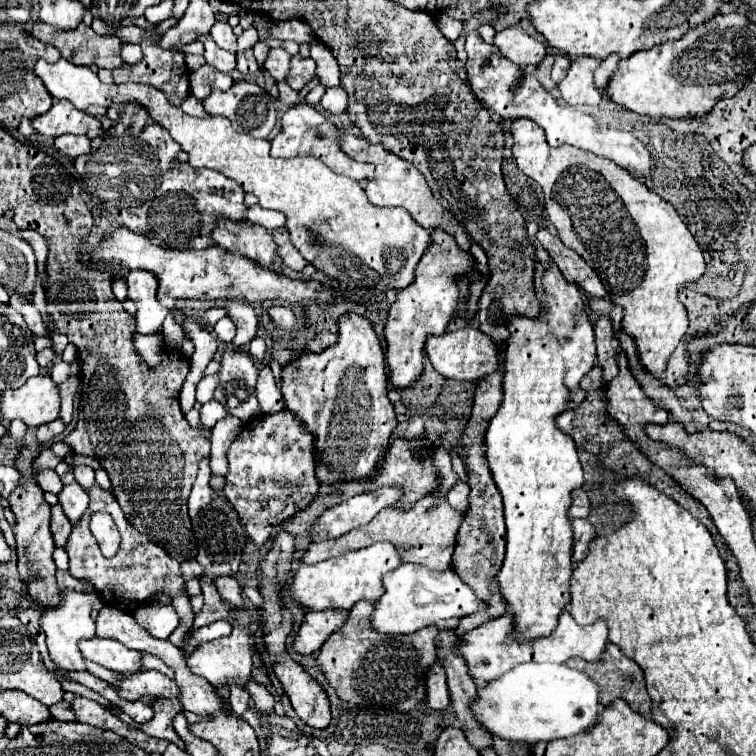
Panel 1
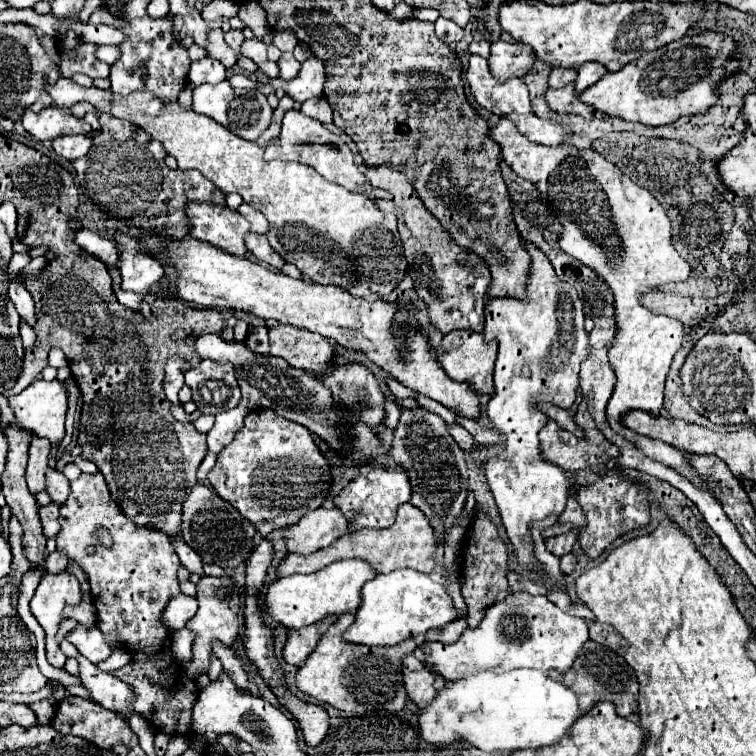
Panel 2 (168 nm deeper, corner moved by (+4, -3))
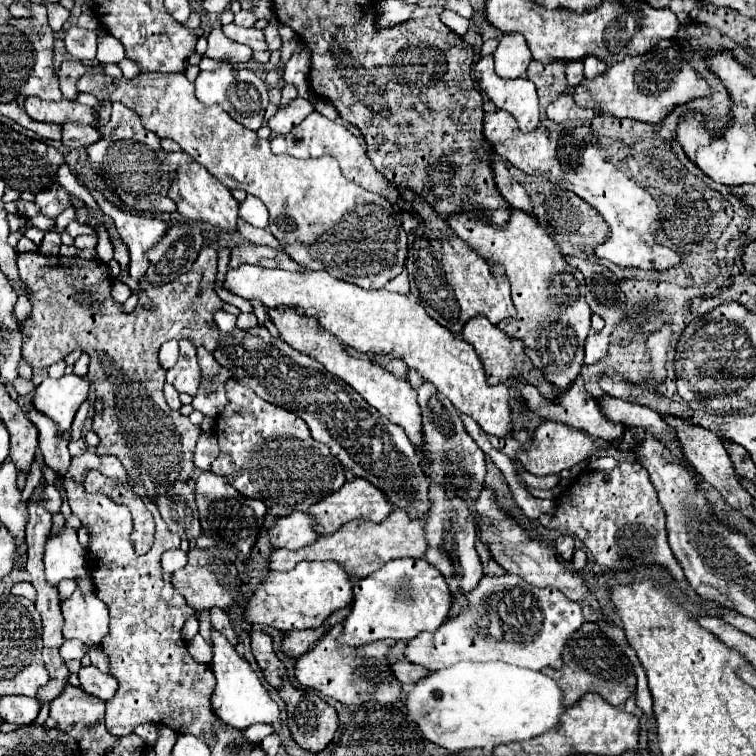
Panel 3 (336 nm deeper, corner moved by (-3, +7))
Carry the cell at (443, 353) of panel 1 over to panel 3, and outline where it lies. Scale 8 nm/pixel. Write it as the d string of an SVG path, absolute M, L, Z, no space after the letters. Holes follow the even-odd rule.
M476 316L472 320L466 322L462 334L460 334L468 344L474 346L478 358L482 360L482 366L484 366L484 372L486 372L486 382L490 386L494 384L506 384L510 378L514 376L520 376L524 382L530 382L532 386L538 388L540 394L544 394L548 400L556 402L556 394L554 394L554 386L542 376L540 370L534 368L534 364L530 362L530 358L524 354L524 344L520 340L514 340L510 336L506 336L498 326L490 324L488 318L482 318L482 316Z

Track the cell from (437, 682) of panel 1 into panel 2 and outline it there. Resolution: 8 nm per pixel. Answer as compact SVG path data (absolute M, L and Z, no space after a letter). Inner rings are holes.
M413 654L403 658L403 680L405 680L409 698L417 706L427 706L437 696L435 678L431 670L421 660L417 660Z

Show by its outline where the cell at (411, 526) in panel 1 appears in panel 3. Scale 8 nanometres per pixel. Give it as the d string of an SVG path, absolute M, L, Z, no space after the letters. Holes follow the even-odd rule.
M392 510L382 522L372 520L352 520L344 526L340 526L334 534L320 536L318 542L312 542L310 546L304 546L300 550L274 550L268 558L268 566L272 570L292 570L302 560L322 560L322 562L338 562L344 566L346 574L350 578L364 578L372 574L374 570L382 568L388 560L414 556L420 558L426 552L426 536L422 520L414 522L408 518L406 510Z

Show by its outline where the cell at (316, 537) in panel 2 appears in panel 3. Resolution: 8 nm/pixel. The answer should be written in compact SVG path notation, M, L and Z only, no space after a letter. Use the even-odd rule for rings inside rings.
M292 512L290 516L278 516L266 534L274 548L298 550L318 538L318 534L312 530L312 522L314 520L306 512Z

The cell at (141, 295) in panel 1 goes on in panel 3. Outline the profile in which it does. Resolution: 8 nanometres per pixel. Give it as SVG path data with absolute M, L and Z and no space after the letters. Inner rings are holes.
M90 188L90 194L98 202L100 210L114 220L116 230L120 232L122 240L130 250L130 276L142 278L146 270L146 252L158 242L158 238L162 238L162 234L168 228L166 222L160 218L140 218L134 214L122 212L112 202L108 202L98 188Z

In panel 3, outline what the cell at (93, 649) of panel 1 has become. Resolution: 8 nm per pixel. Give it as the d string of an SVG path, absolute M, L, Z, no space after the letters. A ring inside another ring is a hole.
M76 592L60 602L64 616L64 638L82 640L86 646L98 646L108 634L108 608L96 594Z

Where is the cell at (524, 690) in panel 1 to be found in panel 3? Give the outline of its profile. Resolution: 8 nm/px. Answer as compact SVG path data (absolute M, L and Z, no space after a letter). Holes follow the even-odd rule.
M460 662L420 678L406 696L406 710L426 740L450 752L458 752L466 748L490 750L498 744L524 742L540 736L558 724L564 706L558 684L542 672L510 666L504 662Z

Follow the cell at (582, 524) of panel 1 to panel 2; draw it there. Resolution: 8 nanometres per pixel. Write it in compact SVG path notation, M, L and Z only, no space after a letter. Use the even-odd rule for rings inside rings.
M569 552L569 554L561 556L561 558L559 558L559 562L561 562L561 572L563 572L565 576L573 574L573 572L575 572L575 568L577 568L577 556L575 556L573 552Z

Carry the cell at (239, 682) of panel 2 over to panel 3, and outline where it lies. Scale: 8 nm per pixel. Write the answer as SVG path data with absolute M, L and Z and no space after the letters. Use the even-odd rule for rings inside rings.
M212 608L212 610L210 610L210 618L212 618L212 626L214 626L218 632L222 632L232 646L236 646L236 634L234 634L234 630L232 630L232 626L230 626L228 614L226 614L224 610L220 610L220 608Z

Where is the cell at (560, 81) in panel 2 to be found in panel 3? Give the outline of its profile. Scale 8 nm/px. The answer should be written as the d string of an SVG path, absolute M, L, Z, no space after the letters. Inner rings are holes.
M568 62L566 64L566 78L570 86L578 86L584 80L584 66L582 62Z

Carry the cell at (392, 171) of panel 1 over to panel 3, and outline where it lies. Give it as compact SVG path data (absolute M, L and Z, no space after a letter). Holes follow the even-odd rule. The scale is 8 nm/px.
M402 188L400 194L412 206L412 212L402 212L404 230L408 234L406 268L410 276L410 290L412 296L426 308L430 318L454 334L460 334L464 324L474 316L486 316L492 324L500 324L504 318L514 318L516 310L504 270L492 272L488 262L474 248L466 246L462 238L454 236L444 218L440 218L430 204L422 202L418 194Z

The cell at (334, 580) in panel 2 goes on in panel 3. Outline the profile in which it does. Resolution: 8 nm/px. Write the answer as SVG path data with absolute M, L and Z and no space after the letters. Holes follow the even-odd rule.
M300 562L290 572L268 572L252 592L242 616L250 624L266 624L280 632L320 626L334 610L352 604L352 580L336 562Z

